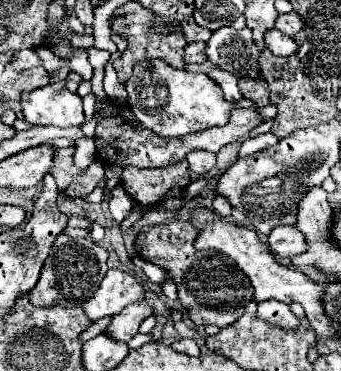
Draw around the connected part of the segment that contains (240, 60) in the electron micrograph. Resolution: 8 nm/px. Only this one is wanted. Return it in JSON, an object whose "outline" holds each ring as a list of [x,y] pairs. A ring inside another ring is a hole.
{"outline":[[[222,26],[212,32],[206,48],[208,60],[218,64],[222,70],[234,72],[238,76],[260,76],[258,56],[260,50],[254,46],[248,28],[234,30],[232,26]]]}

